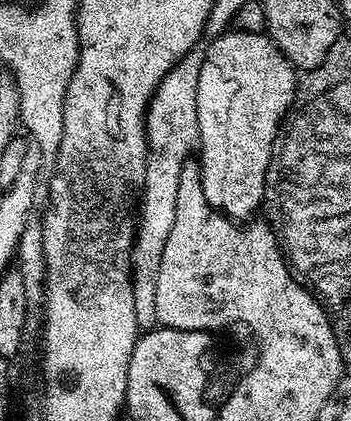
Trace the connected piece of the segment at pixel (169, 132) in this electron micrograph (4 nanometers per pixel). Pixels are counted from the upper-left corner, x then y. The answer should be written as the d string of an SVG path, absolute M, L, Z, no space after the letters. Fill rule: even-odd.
M197 45L179 61L159 83L148 105L145 127L147 129L147 167L142 184L142 211L138 219L137 236L132 251L132 288L134 289L134 313L141 330L151 330L156 324L154 313L155 286L158 285L158 268L166 239L174 225L177 204L178 179L184 162L199 146L197 93L198 78L205 59L205 48Z

